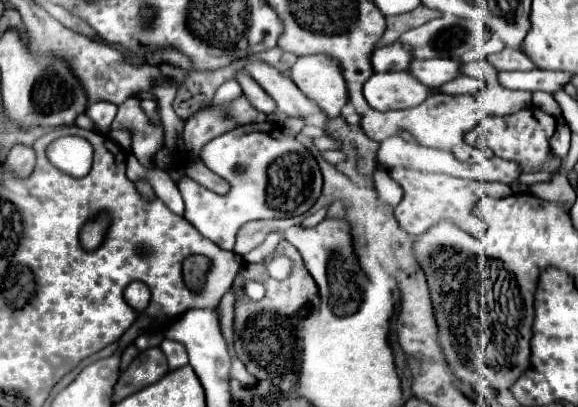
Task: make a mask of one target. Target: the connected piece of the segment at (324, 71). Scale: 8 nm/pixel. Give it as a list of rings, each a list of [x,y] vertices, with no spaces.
[[[302,56],[292,66],[290,78],[314,104],[318,104],[322,108],[322,112],[328,118],[340,116],[340,110],[348,100],[348,90],[344,84],[344,76],[340,76],[340,68],[332,58],[328,58],[328,56]]]

